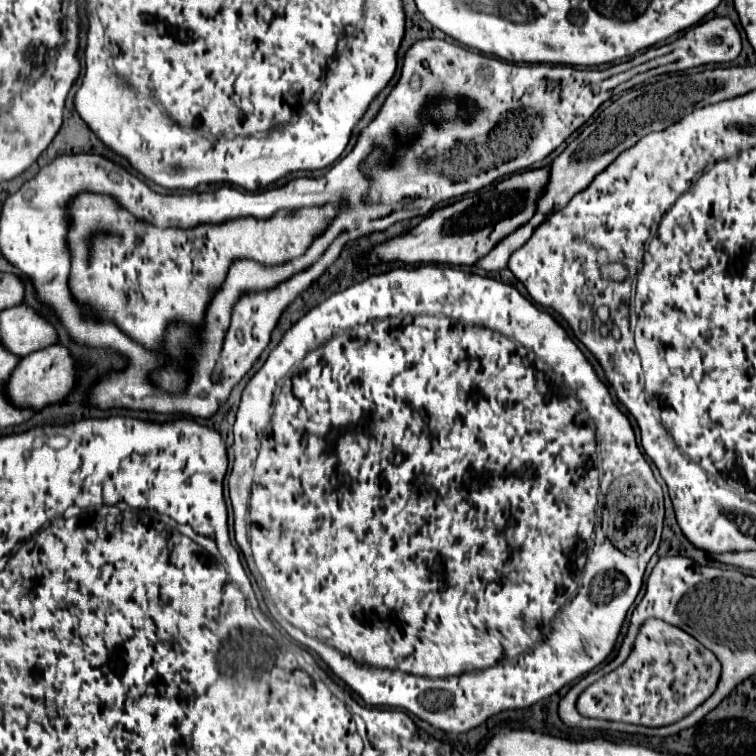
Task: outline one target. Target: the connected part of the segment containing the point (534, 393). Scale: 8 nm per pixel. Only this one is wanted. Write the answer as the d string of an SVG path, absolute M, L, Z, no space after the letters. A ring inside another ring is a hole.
M426 264L426 266L418 266L418 268L410 268L410 270L407 268L395 268L390 270L390 272L384 272L384 274L370 276L370 278L366 278L362 282L352 284L344 292L338 292L338 294L330 296L326 302L322 302L320 306L316 306L314 310L304 314L284 334L280 344L270 352L270 356L264 362L264 366L246 384L234 422L234 440L240 440L240 452L236 452L234 468L232 468L230 478L228 478L228 486L230 486L230 500L232 500L234 511L235 539L240 552L246 560L249 571L259 585L270 618L282 630L286 630L298 644L302 644L308 650L316 652L328 664L328 668L340 680L346 682L346 686L350 686L356 694L362 696L362 700L368 706L404 708L406 712L418 716L420 720L424 720L424 722L428 722L434 728L440 728L444 732L456 732L456 734L468 732L468 730L476 728L478 724L486 722L492 714L498 714L502 710L528 708L528 706L536 704L538 700L556 694L566 684L574 682L576 678L580 678L580 676L588 674L590 670L594 670L596 666L600 666L608 658L608 654L612 652L612 648L616 644L616 638L620 634L624 618L626 618L630 606L634 604L634 600L636 600L636 596L638 596L638 592L642 588L642 578L644 578L646 564L656 554L658 544L660 544L662 518L664 518L662 488L656 482L656 478L654 478L654 474L652 474L644 454L636 446L636 438L634 438L634 430L630 426L630 420L612 402L612 396L610 396L608 388L598 380L594 368L588 364L588 360L582 354L582 350L570 340L566 330L548 312L536 308L516 288L512 288L508 284L502 284L502 282L487 276L470 274L470 272L448 265L440 268L438 264ZM606 472L636 472L644 480L644 500L648 500L648 504L644 502L644 506L636 506L636 522L632 522L634 514L628 512L628 526L626 526L626 530L628 530L628 534L630 532L634 532L634 534L630 534L628 538L622 538L622 548L612 544L608 538L604 538L604 540L598 538L598 512L596 510L600 506L598 504L600 482L602 480L610 480L610 478L606 478Z

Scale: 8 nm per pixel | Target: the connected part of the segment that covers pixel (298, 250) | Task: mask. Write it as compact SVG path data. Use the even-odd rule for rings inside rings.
M322 206L322 208L304 208L300 212L278 212L276 216L272 216L270 220L254 220L254 218L238 218L238 220L230 220L230 222L224 222L224 224L204 224L204 226L196 226L196 228L190 228L186 230L186 240L148 240L144 242L142 238L122 238L122 236L116 236L116 234L96 234L90 238L90 246L92 246L92 258L88 258L88 268L80 268L80 264L74 264L72 266L72 278L70 278L70 288L74 292L74 298L80 302L80 304L88 304L92 310L94 310L94 316L96 318L106 318L106 320L112 320L118 328L122 328L132 340L140 342L144 348L148 350L160 350L162 346L162 340L164 340L164 334L166 334L166 326L170 322L190 322L190 324L200 324L202 318L204 318L204 312L206 312L206 306L214 294L214 290L224 282L224 276L228 272L228 266L232 264L234 258L252 258L252 260L258 260L262 264L280 264L284 260L290 260L290 258L296 258L296 256L302 256L304 250L310 246L312 238L316 238L318 234L322 234L328 226L328 222L336 216L336 206Z

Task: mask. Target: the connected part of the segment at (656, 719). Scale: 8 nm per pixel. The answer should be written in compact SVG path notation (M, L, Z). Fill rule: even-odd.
M646 620L628 660L588 686L578 698L578 712L586 718L618 720L640 726L668 726L688 716L712 696L720 680L720 662L696 638L664 620Z

